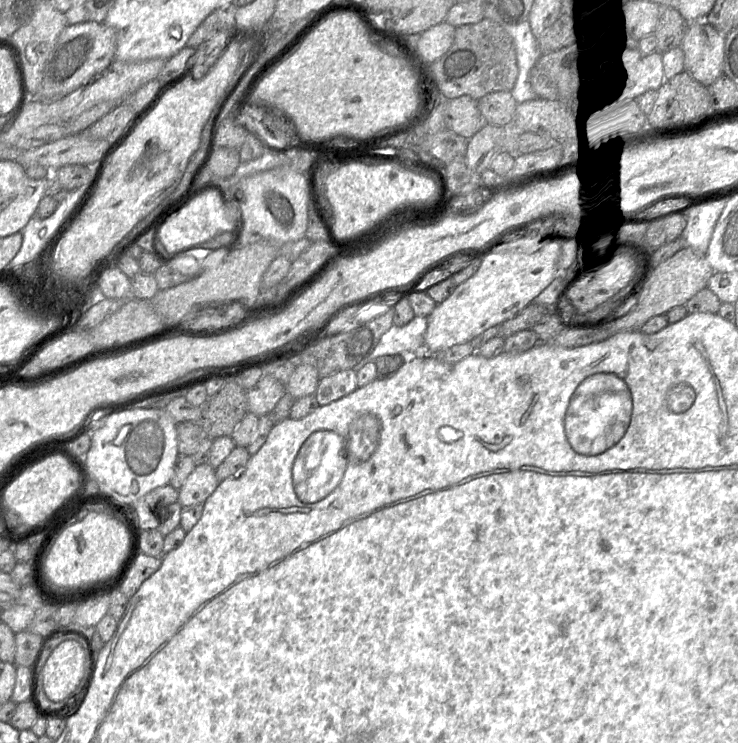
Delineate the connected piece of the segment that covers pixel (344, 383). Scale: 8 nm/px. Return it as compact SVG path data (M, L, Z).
M342 370L320 379L314 396L319 406L325 406L345 397L357 388L356 371Z

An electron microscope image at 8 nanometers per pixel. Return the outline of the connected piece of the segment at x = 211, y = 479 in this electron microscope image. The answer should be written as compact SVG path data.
M208 463L196 466L178 490L178 502L182 507L204 504L218 485L214 468Z

